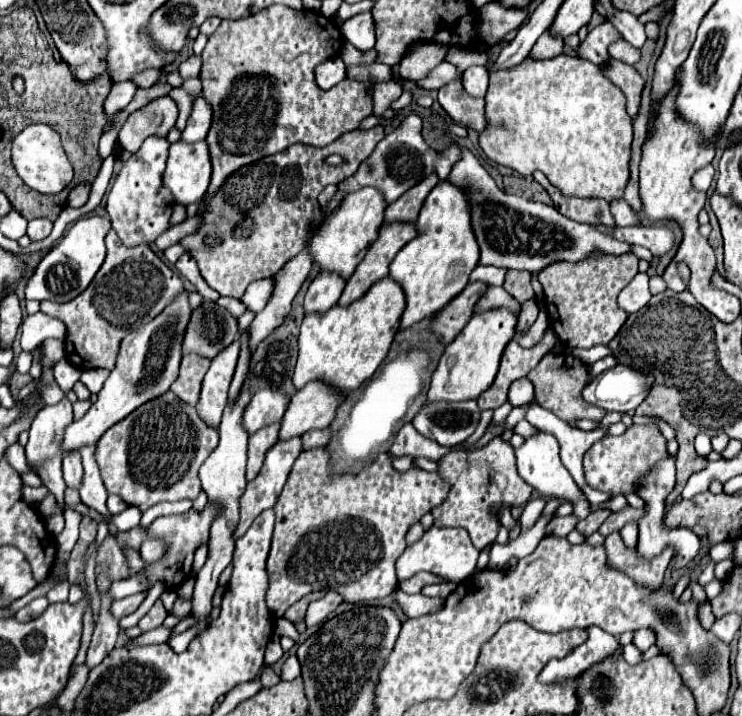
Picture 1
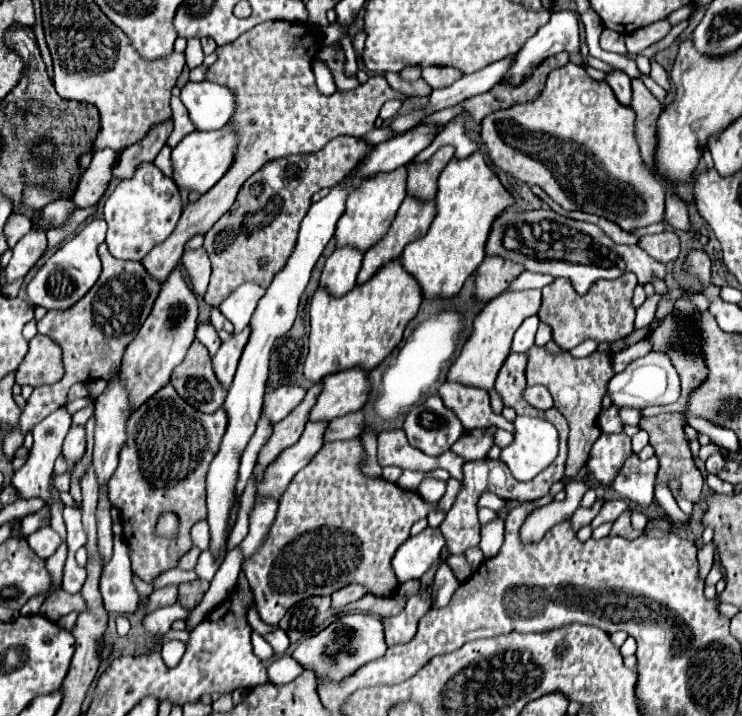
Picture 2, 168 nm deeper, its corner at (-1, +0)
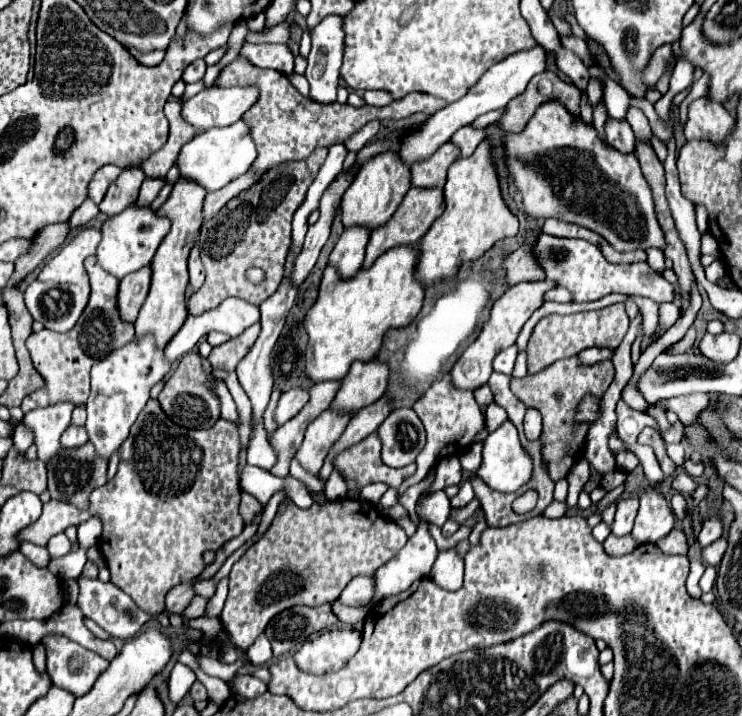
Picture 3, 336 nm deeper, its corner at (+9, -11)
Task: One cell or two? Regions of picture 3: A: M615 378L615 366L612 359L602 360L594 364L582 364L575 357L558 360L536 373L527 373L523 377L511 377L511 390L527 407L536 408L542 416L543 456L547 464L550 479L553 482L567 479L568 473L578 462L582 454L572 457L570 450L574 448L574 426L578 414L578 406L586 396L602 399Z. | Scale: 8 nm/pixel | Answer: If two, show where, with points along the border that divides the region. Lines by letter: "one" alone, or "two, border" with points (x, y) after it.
A: one

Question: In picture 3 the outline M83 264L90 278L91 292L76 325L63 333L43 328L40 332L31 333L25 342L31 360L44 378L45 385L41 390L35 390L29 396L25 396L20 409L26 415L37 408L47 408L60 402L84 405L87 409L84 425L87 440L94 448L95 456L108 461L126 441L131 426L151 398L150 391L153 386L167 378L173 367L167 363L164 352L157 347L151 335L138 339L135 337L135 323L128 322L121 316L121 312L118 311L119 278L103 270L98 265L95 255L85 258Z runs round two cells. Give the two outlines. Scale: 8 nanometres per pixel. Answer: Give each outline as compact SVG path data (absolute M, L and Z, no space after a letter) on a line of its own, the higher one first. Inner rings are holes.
M95 255L85 258L83 264L90 278L91 292L76 325L63 333L43 328L40 332L31 333L25 342L31 360L44 378L45 385L41 390L35 390L23 398L20 409L24 415L37 408L47 408L60 402L84 405L91 391L93 365L130 344L135 338L135 323L126 321L118 311L119 278L103 270Z
M151 335L138 339L97 361L91 368L91 391L84 406L87 409L85 429L98 459L109 458L120 448L129 435L138 415L145 408L150 391L157 382L167 378L172 371L164 352Z

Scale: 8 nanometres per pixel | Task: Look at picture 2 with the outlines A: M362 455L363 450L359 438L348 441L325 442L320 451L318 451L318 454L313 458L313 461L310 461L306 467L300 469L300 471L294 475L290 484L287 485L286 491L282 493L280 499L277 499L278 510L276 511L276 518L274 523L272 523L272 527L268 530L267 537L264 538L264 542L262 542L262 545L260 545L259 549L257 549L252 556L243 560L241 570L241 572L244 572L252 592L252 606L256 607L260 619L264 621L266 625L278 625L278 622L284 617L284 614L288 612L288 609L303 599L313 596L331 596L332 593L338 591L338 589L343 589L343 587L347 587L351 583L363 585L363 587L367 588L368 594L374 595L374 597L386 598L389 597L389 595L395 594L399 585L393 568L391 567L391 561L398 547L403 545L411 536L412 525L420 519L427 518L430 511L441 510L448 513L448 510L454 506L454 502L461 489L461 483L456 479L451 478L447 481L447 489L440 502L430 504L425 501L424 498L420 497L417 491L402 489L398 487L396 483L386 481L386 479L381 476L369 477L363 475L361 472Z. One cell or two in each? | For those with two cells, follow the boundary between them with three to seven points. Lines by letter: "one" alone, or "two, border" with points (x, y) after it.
A: one

